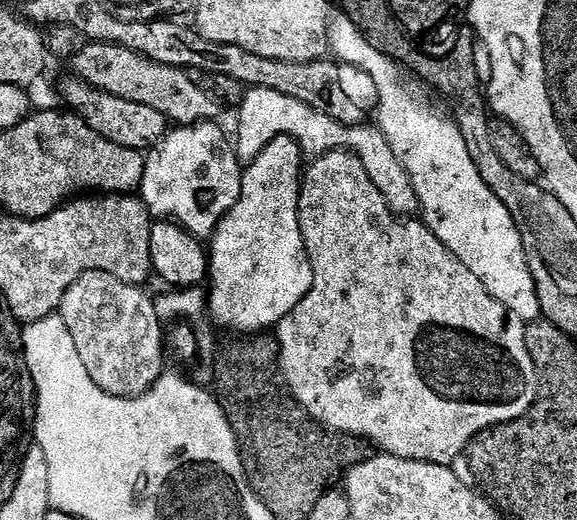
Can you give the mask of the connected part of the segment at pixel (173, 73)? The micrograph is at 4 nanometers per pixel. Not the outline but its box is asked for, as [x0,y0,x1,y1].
[70,42,220,126]

